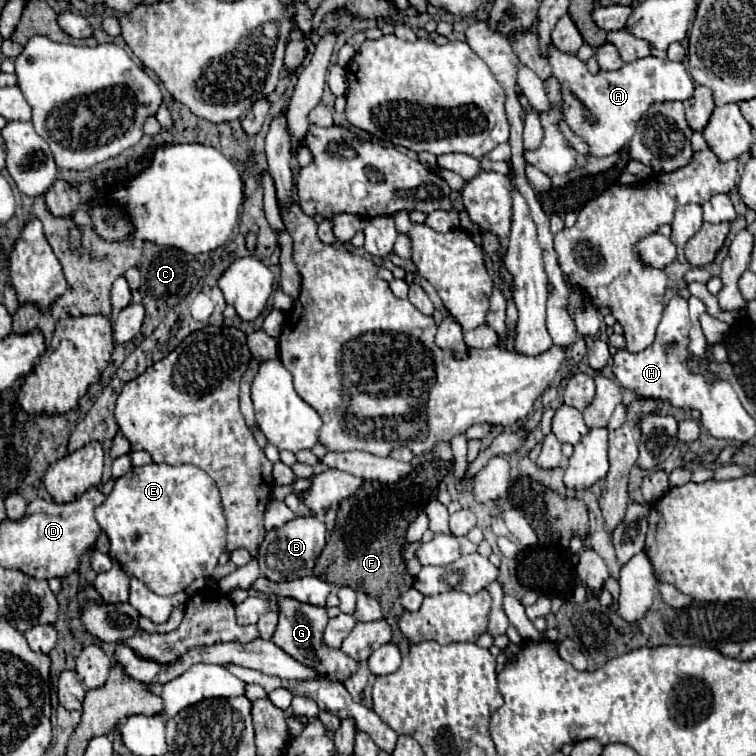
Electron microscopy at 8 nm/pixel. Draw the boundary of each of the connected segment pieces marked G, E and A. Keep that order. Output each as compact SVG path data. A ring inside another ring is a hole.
M284 598L282 608L280 608L280 622L272 636L272 642L278 648L282 648L286 654L290 654L294 660L298 660L300 664L312 668L320 678L330 680L330 682L346 682L350 676L354 676L358 672L360 662L346 656L344 652L336 652L324 644L322 636L324 636L326 624L328 624L326 608L318 608L312 604L296 602L292 598Z
M152 462L132 468L126 476L116 480L110 496L96 508L96 520L110 538L110 556L120 562L128 576L136 576L160 596L184 592L200 576L210 578L226 546L226 522L216 484L204 474L204 470L190 464L170 466Z
M514 32L510 34L510 44L522 64L532 68L542 80L556 76L564 86L564 120L568 126L582 136L590 144L590 156L608 156L619 152L630 142L636 132L636 124L642 114L652 106L668 100L688 100L694 94L694 80L684 68L682 62L670 62L668 58L660 60L654 56L636 60L632 64L622 66L614 72L600 70L592 76L584 62L578 56L560 54L554 46L550 48L550 56L542 58L538 54L538 38L532 32ZM584 106L592 112L596 122L588 122L584 118Z

